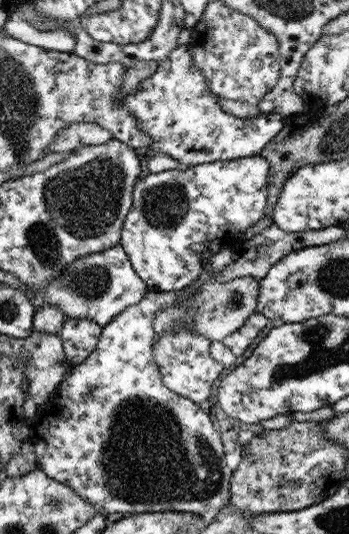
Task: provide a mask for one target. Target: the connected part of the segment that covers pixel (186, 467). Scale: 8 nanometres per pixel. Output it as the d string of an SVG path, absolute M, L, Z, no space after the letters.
M232 248L221 249L206 262L204 269L194 280L193 284L187 285L184 289L166 293L162 293L161 291L148 291L137 304L129 306L129 308L120 312L120 315L114 316L111 322L108 322L102 328L102 334L95 350L83 362L72 367L70 377L61 383L61 387L59 387L57 392L51 395L51 398L44 406L38 406L33 418L28 419L30 435L26 438L26 441L34 446L36 455L38 456L39 468L48 477L56 480L58 483L63 483L71 487L81 498L88 500L92 505L101 506L101 508L105 508L107 512L117 513L119 515L125 512L139 514L143 512L173 511L193 512L201 516L212 517L219 511L222 511L222 508L230 503L230 480L232 471L227 467L225 462L222 434L197 403L173 392L172 389L165 386L162 381L161 373L159 372L158 364L154 359L154 352L152 351L155 335L151 322L153 322L153 318L155 318L157 314L169 308L169 306L173 306L178 300L190 298L190 296L194 294L194 290L196 290L194 286L203 284L210 277L210 272L222 271L231 261Z

